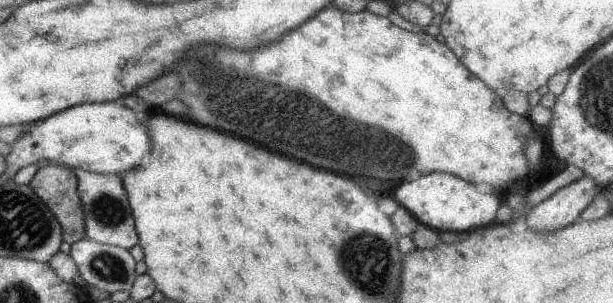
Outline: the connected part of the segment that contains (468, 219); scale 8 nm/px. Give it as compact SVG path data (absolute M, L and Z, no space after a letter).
M444 171L422 175L422 177L410 181L410 183L404 181L402 185L394 191L394 200L396 200L400 206L404 207L404 209L407 209L420 224L437 230L439 233L445 231L464 233L464 231L470 232L471 230L494 224L497 221L496 211L498 211L498 207L500 207L501 204L498 195L488 191L487 188L482 188L479 185L458 177L458 175L452 175Z

